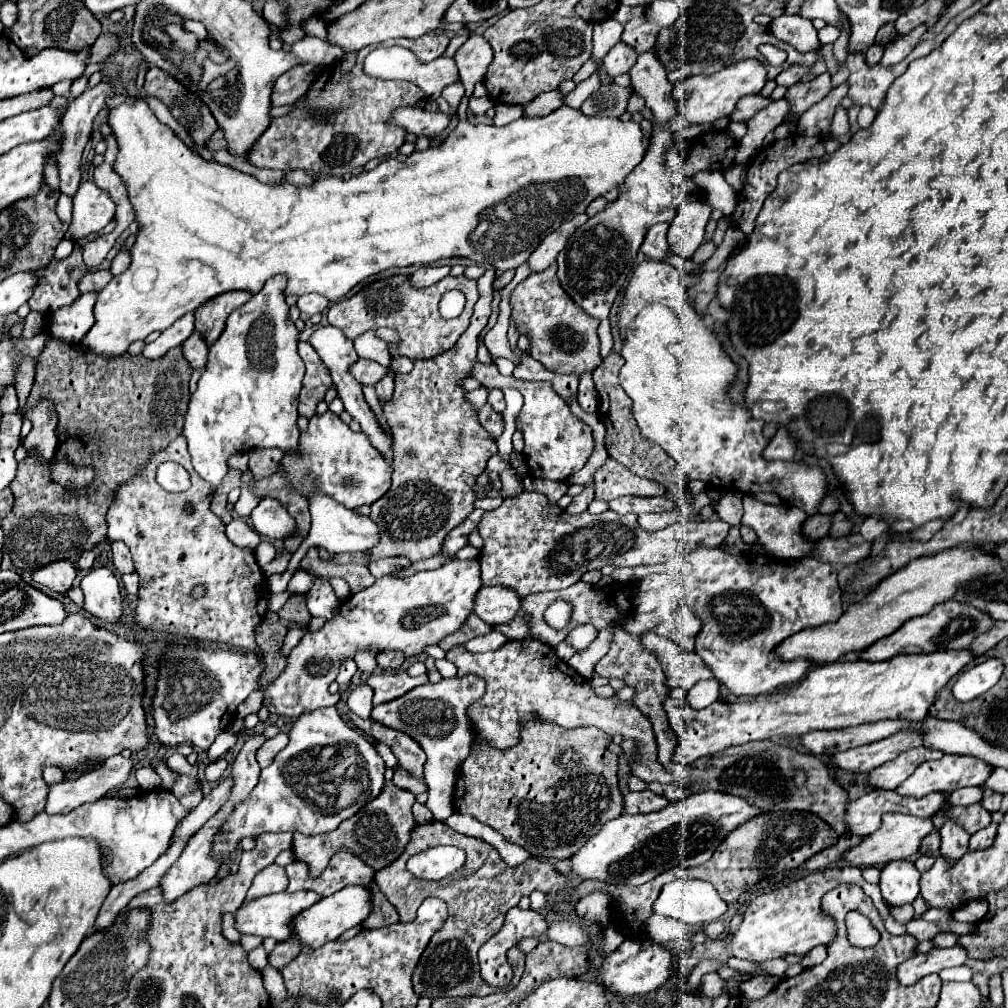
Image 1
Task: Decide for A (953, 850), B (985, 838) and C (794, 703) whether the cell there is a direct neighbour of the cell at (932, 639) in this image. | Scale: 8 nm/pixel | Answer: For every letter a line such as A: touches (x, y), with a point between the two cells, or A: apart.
A: apart
B: apart
C: touches (909, 654)

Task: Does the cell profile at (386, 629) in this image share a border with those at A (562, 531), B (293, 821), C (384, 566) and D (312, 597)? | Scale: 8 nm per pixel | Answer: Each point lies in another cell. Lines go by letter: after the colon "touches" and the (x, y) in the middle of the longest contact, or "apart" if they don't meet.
A: touches (480, 570)
B: touches (315, 710)
C: touches (383, 576)
D: touches (336, 613)

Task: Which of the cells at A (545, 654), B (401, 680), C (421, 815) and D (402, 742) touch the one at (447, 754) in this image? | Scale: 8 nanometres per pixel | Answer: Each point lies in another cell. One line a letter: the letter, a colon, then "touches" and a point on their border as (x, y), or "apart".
A: touches (473, 702)
B: touches (400, 696)
C: touches (430, 811)
D: touches (409, 736)

